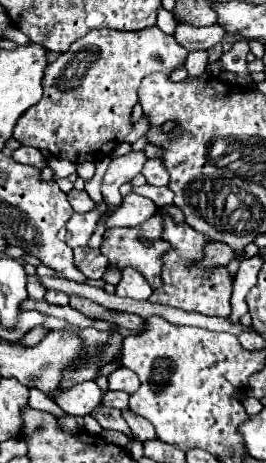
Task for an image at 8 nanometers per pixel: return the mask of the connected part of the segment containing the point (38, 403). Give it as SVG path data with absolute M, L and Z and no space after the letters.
M31 388L31 396L29 396L29 406L35 410L43 410L49 412L53 416L67 416L51 398L47 398L43 392L39 392L37 388Z

